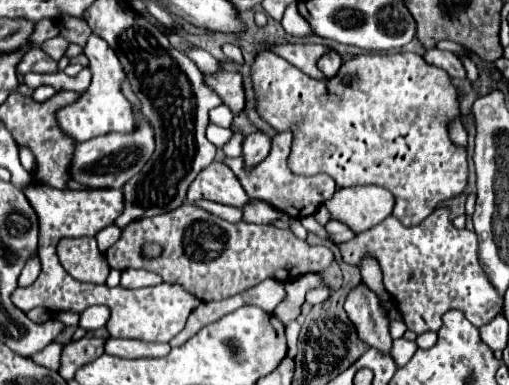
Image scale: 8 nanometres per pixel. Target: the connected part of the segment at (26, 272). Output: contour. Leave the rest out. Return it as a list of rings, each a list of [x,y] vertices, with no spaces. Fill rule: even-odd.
[[[33,256],[33,258],[29,258],[29,260],[25,262],[25,266],[23,266],[23,272],[21,272],[21,276],[19,276],[19,286],[29,286],[29,284],[33,284],[33,282],[37,280],[37,276],[39,276],[39,258]]]

